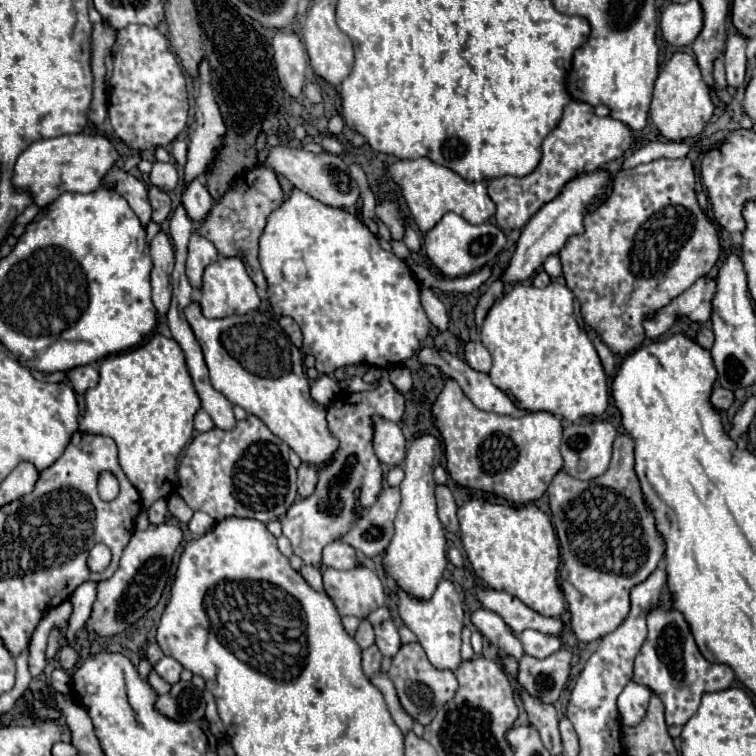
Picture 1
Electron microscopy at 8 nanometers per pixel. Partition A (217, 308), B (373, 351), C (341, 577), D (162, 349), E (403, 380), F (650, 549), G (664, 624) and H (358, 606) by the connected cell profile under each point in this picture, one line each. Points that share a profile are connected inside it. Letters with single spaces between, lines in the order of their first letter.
A
B
C H
D
E
F
G

